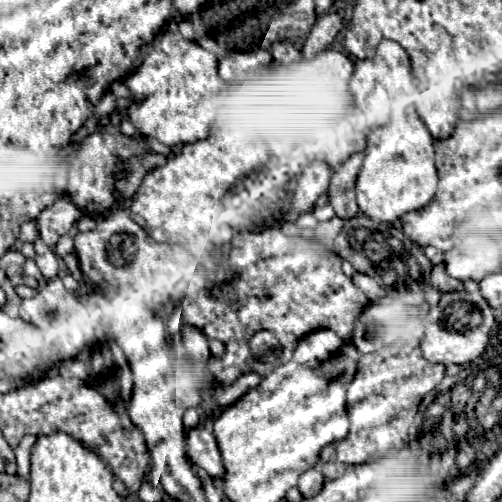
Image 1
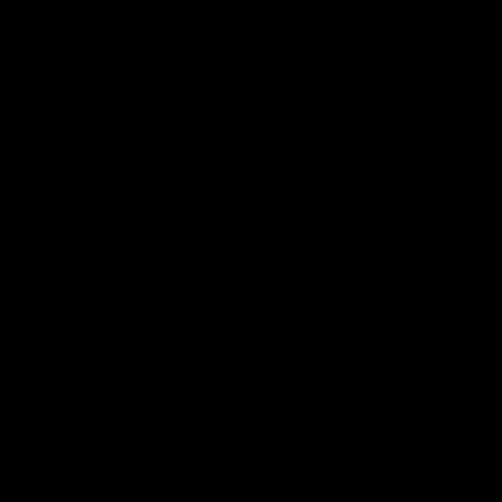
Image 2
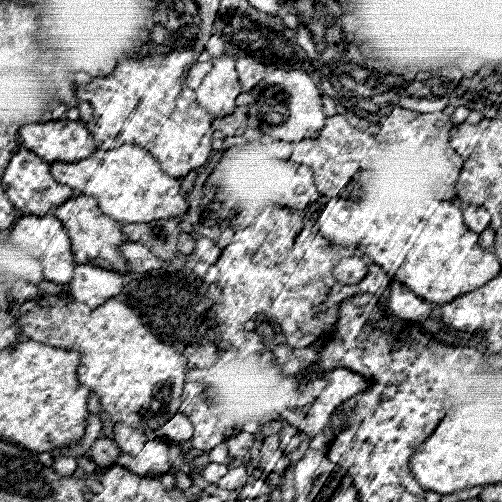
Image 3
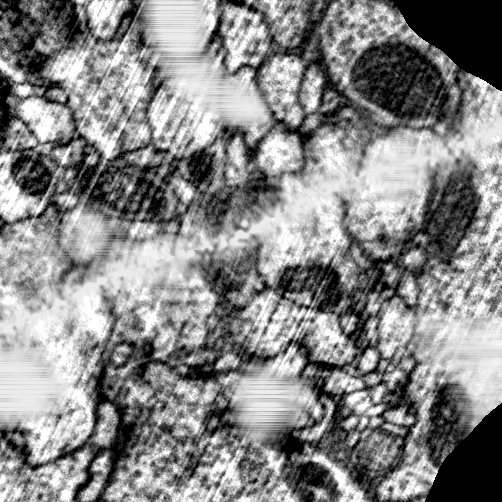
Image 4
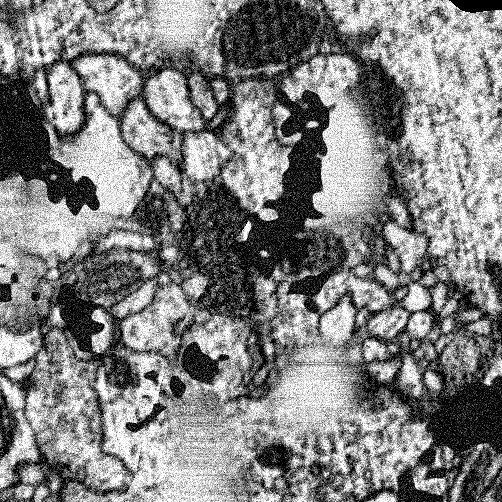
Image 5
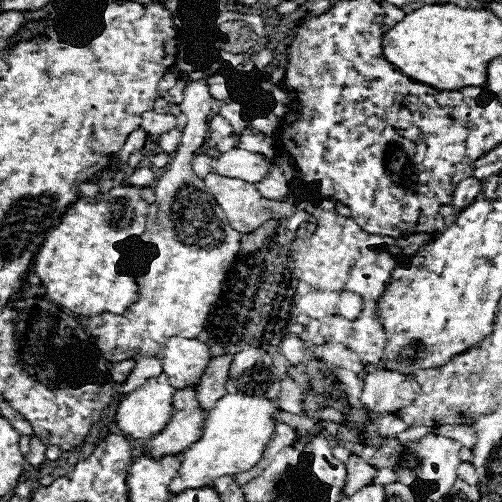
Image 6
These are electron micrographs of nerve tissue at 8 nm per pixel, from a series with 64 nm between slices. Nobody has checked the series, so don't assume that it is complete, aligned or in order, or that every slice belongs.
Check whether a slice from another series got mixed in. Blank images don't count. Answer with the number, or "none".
none

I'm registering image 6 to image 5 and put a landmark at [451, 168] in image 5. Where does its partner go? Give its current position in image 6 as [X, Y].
[67, 123]

